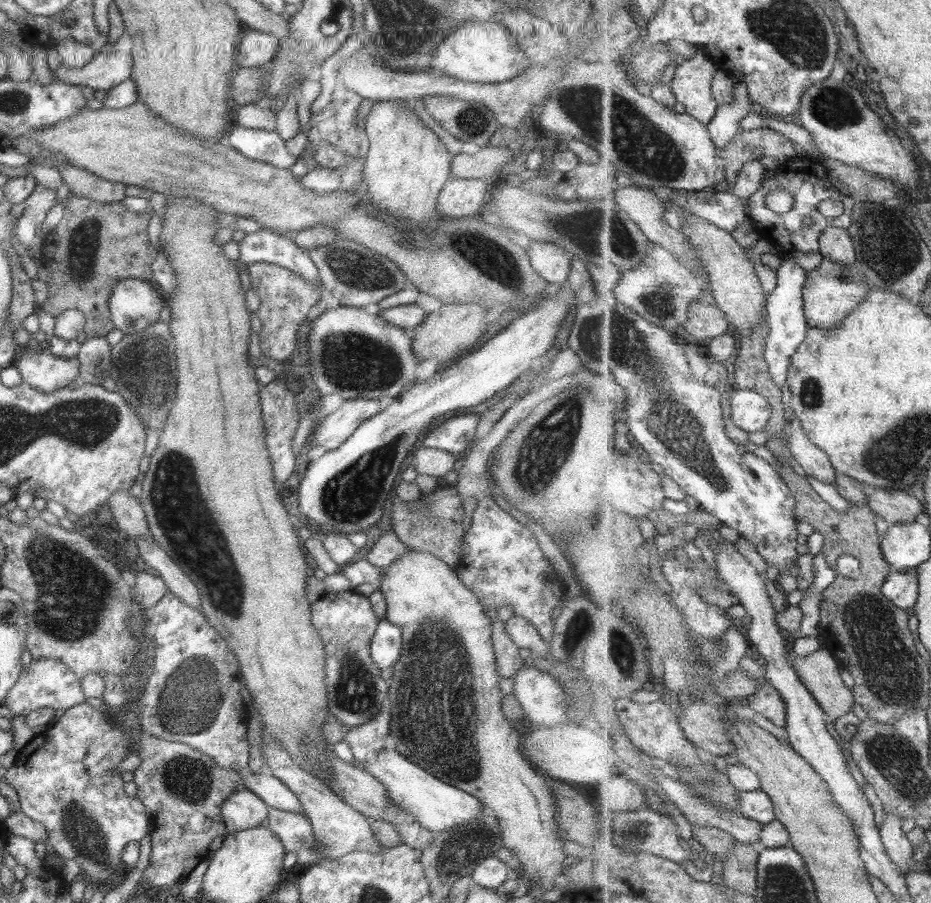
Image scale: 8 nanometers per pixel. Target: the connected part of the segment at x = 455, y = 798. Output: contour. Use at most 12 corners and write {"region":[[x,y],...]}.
{"region":[[390,745],[362,770],[431,833],[481,812]]}

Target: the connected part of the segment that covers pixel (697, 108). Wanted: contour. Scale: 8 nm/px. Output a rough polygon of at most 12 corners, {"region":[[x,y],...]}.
{"region":[[700,49],[679,61],[670,82],[678,102],[709,124],[719,109],[718,69]]}

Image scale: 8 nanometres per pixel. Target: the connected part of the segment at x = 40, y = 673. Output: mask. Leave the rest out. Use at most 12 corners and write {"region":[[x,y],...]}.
{"region":[[55,659],[21,668],[2,705],[15,716],[65,711],[84,701]]}

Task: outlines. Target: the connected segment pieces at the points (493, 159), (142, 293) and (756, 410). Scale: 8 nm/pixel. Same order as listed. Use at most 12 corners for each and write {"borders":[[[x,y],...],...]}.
{"borders":[[[505,144],[451,156],[454,179],[492,181],[512,155]],[[125,278],[111,290],[113,329],[155,324],[164,304],[153,281]],[[731,389],[730,418],[750,433],[770,426],[774,409],[766,395]]]}

